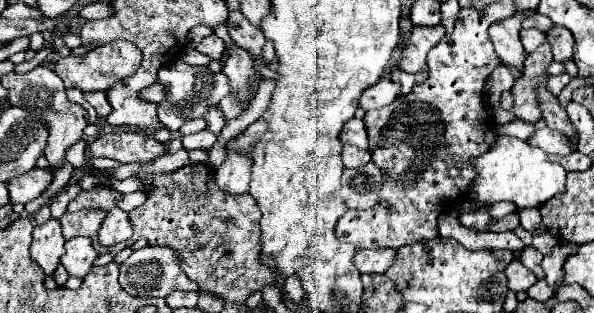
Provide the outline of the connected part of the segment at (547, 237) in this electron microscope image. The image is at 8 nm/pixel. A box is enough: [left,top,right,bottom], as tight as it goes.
[532,233,559,255]

